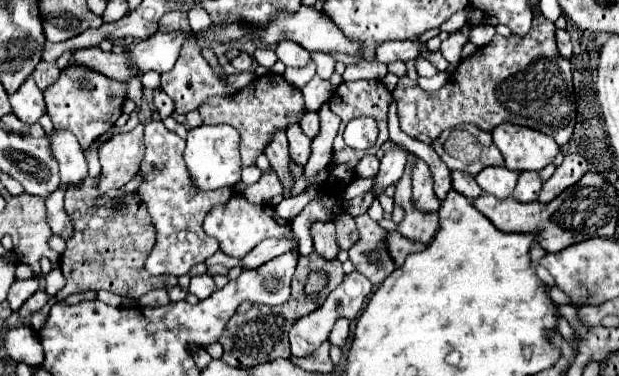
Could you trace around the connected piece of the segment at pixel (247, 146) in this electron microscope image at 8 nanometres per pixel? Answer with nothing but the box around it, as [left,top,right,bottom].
[199,72,305,166]

